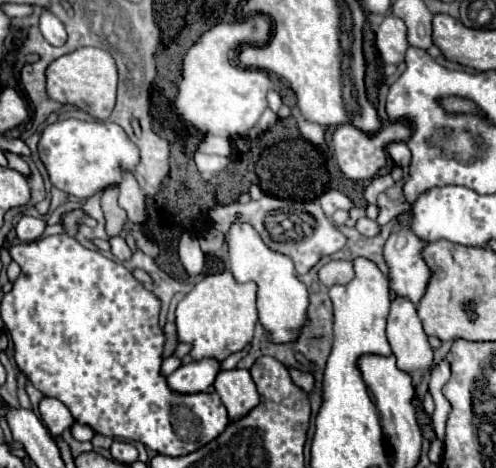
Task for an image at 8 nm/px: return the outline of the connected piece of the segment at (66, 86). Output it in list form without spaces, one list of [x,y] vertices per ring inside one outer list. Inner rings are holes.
[[[81,47],[69,55],[55,59],[47,67],[47,93],[53,101],[77,105],[91,117],[105,121],[115,107],[117,95],[117,65],[113,55],[99,47]]]

